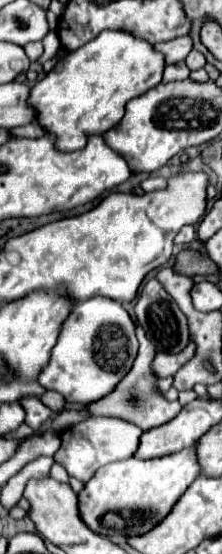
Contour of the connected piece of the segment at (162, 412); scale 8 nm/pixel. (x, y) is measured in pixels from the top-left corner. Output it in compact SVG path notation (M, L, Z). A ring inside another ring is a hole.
M136 325L135 332L139 349L131 371L121 379L121 383L109 395L97 399L97 403L89 403L85 409L91 417L117 417L117 419L135 423L143 431L149 431L153 427L159 427L159 425L171 421L181 411L181 405L179 405L179 401L167 401L163 397L163 393L157 391L157 375L151 369L151 363L155 359L155 347L147 339L145 330L140 325Z

